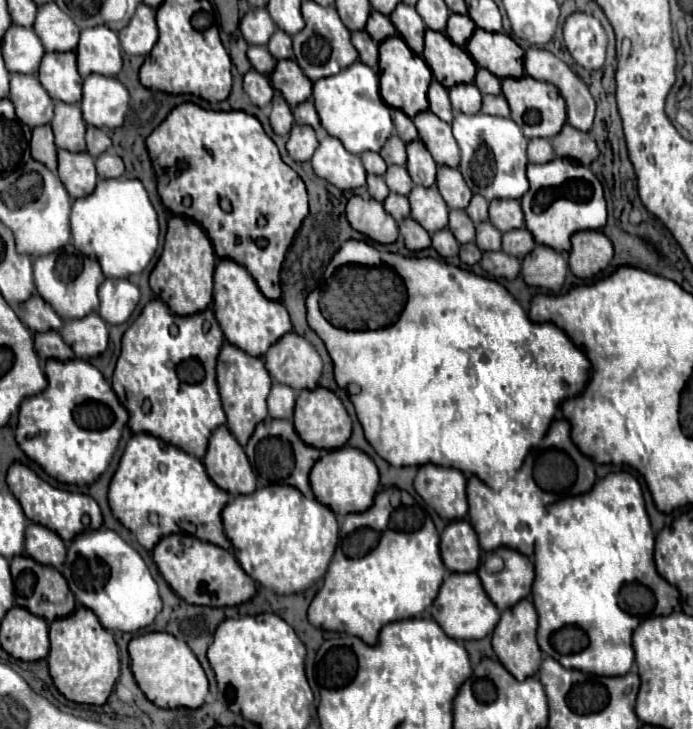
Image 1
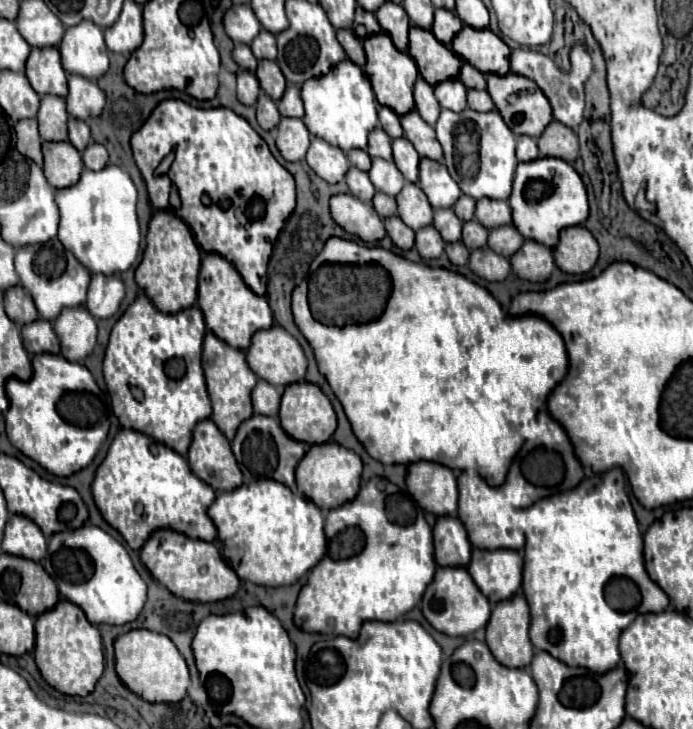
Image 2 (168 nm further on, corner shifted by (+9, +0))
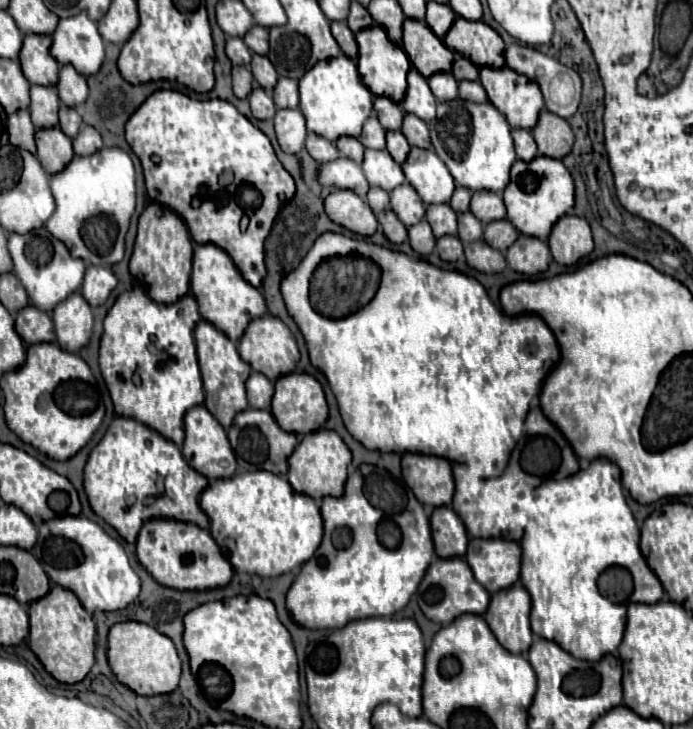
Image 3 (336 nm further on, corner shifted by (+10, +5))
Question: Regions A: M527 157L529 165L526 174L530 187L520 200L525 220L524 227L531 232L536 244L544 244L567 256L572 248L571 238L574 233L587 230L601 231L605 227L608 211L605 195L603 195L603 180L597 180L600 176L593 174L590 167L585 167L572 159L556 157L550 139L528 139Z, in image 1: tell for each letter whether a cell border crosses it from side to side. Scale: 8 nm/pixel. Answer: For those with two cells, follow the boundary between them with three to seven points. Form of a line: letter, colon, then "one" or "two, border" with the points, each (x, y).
A: two, border (556, 157), (544, 163), (529, 163)

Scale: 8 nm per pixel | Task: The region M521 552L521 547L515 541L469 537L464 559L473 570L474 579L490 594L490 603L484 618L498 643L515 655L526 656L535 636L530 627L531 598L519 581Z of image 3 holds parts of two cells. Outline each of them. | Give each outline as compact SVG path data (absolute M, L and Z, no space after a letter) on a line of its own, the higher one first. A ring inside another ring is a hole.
M469 537L464 559L473 570L474 579L492 594L518 583L521 552L515 541Z
M518 581L512 587L490 594L484 618L501 647L526 656L535 638L530 627L530 612L529 592Z

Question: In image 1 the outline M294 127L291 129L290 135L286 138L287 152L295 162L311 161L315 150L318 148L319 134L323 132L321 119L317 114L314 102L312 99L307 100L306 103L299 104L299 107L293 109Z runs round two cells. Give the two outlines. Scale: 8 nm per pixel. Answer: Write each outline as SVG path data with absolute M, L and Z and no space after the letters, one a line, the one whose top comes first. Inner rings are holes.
M309 99L306 103L299 104L299 107L294 108L293 117L294 124L311 127L316 134L321 134L321 132L323 132L321 119L319 119L312 99Z
M294 124L290 135L286 138L287 152L295 162L311 161L318 148L319 134L306 125Z

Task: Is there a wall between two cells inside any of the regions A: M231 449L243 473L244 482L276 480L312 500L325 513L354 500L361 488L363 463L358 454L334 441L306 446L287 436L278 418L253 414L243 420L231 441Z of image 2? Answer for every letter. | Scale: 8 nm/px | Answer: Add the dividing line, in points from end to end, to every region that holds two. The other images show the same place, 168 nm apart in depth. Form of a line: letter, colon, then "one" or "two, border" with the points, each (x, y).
A: two, border (308, 446), (294, 468), (294, 481), (297, 492)

